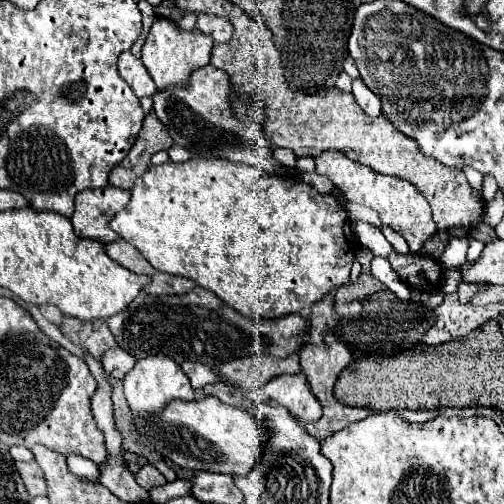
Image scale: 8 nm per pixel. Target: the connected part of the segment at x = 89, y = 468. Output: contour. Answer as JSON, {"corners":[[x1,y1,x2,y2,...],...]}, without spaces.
{"corners":[[68,455,68,469,82,481,88,481,88,483,100,483,96,481,96,473,100,473,96,469,96,463,88,461,86,457,76,457,76,455]]}

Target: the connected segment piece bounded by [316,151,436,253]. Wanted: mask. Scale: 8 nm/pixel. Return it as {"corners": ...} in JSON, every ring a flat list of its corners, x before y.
{"corners":[[326,151,326,153,318,155,316,157,316,173,328,177,332,181,332,185,336,189,340,189,340,193,344,195,346,201,372,207,380,215,380,221,384,227,392,227,396,233,400,233,406,239,410,253,418,253,422,243,436,233,432,209,412,183,392,177,392,175,380,175,364,165,350,161,340,151]]}

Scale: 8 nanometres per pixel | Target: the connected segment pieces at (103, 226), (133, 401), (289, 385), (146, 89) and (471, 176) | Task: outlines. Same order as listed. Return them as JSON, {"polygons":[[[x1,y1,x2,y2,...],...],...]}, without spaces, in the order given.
{"polygons":[[[104,187,104,189,92,189,76,195,76,209,72,213,72,225,74,233,78,237,86,239,98,239,102,243,110,243,120,239,110,229,112,209,114,205,128,203,130,191,122,191,118,187]],[[144,357,136,363,136,367,124,377,124,395,136,417,144,419,148,413,158,413,170,401,194,401,194,389,182,371,182,367,170,357]],[[302,373,298,375,278,375,270,379,264,393,278,405,286,407,298,423,312,423,322,417,320,403,310,393,308,383]],[[124,51,118,57,118,73,136,93,136,97,152,97,156,93,156,85,152,77,146,73,142,61,134,57,130,51]],[[468,169,468,171,464,171,464,175,472,187,472,195,482,197,482,175,476,169]]]}

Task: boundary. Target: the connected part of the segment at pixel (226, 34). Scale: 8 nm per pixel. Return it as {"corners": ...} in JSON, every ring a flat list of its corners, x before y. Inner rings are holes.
{"corners":[[198,15,196,17,196,29,204,35,210,35,214,43,226,43,232,37,232,25,224,17,214,15]]}

